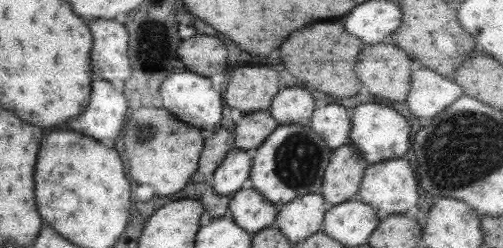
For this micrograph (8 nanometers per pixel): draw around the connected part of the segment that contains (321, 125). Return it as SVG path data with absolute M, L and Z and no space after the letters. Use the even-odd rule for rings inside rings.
M327 104L323 108L314 109L308 125L331 151L348 144L350 115L339 104Z

